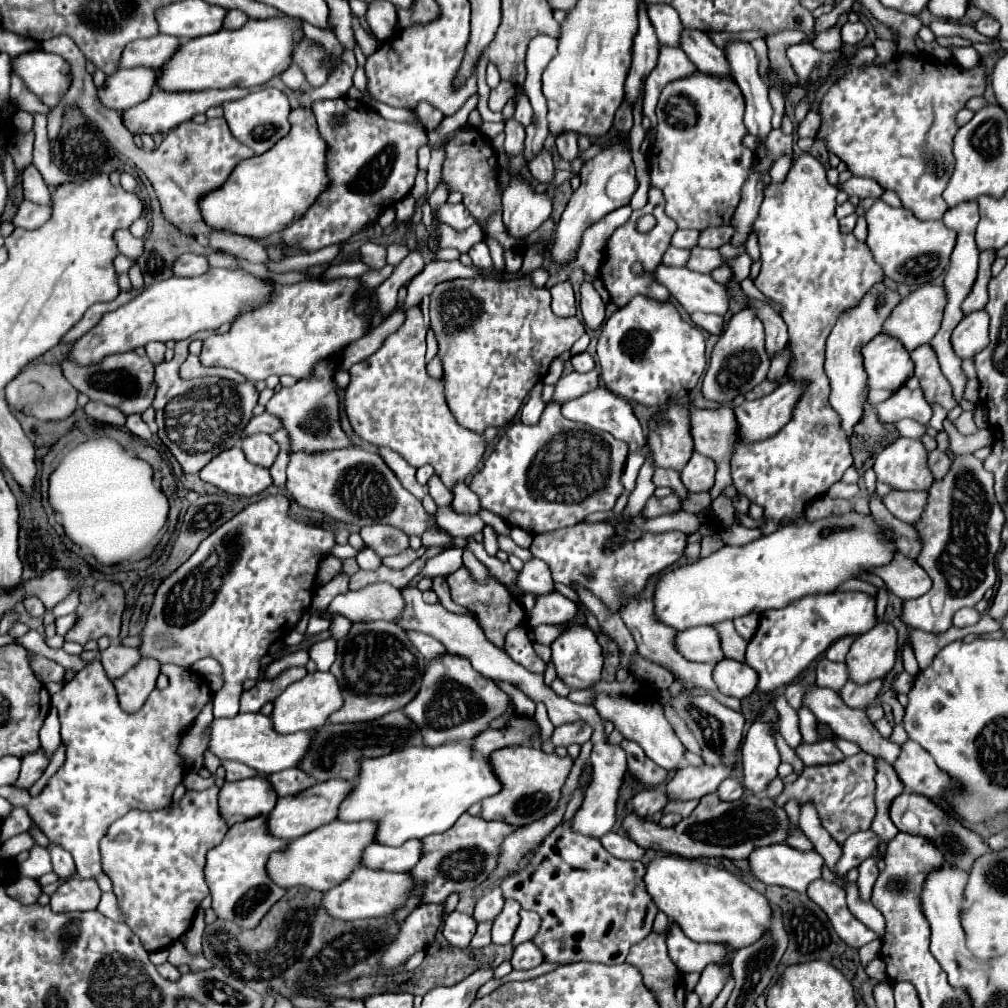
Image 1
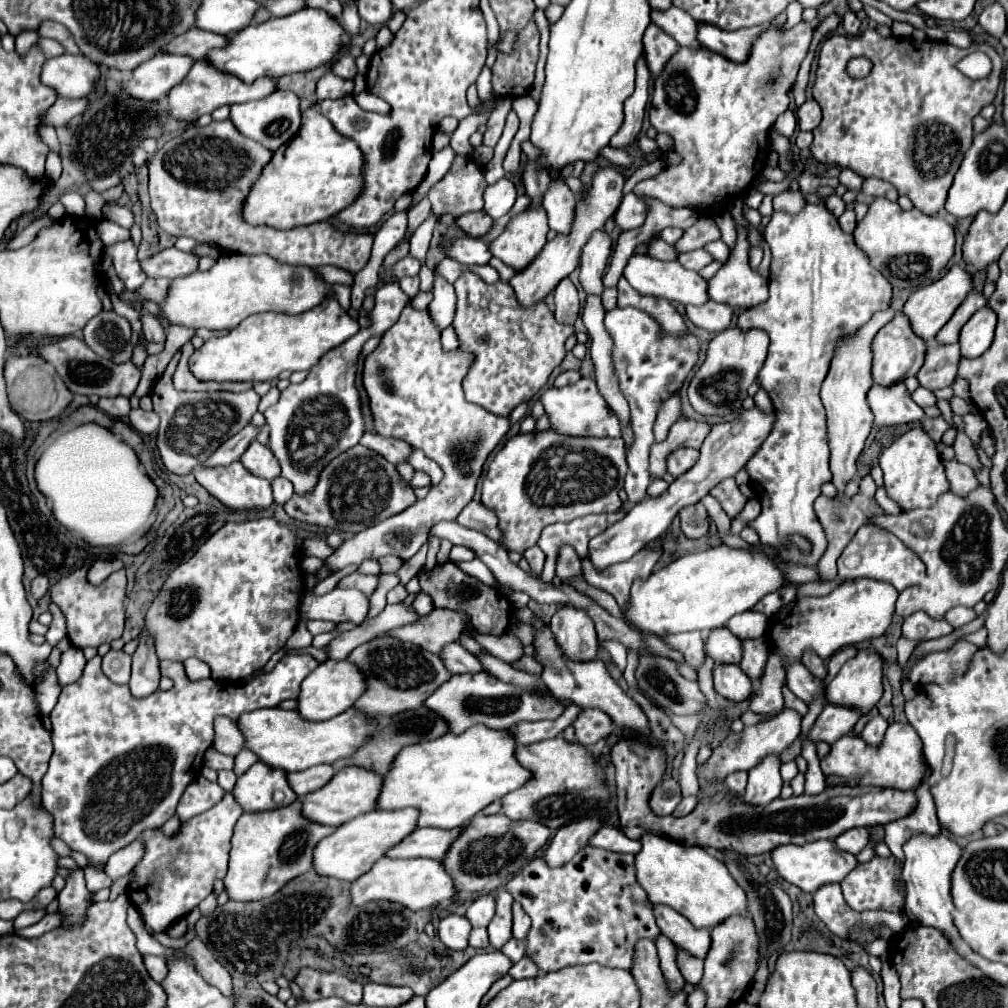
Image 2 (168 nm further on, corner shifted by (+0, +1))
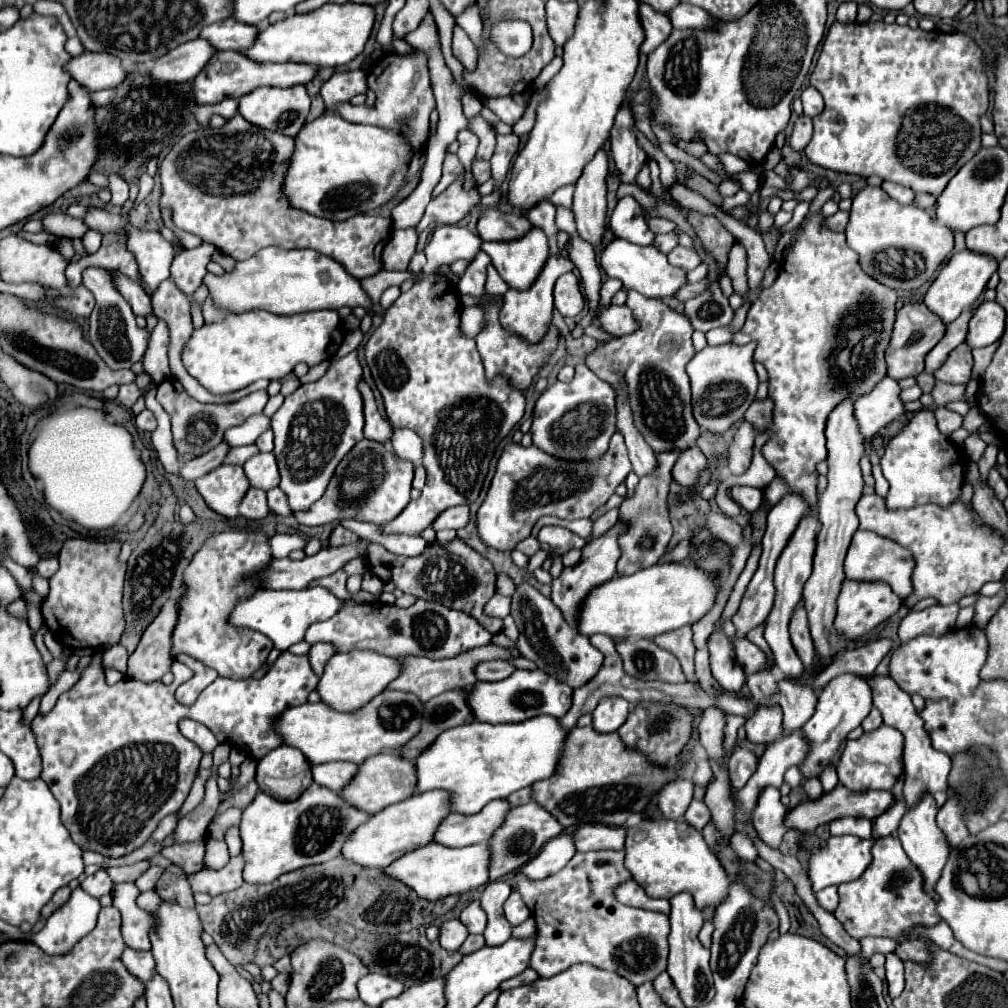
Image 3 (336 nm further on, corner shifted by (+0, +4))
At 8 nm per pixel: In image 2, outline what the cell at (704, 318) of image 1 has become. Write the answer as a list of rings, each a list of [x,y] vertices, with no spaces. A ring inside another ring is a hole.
[[[708,301],[700,307],[688,305],[686,315],[696,327],[702,327],[702,329],[714,331],[714,333],[720,333],[720,331],[728,329],[730,321],[732,321],[732,309],[728,305],[714,303],[714,301]]]

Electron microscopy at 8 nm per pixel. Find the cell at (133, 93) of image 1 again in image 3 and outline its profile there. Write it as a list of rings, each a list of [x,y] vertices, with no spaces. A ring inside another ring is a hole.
[[[204,38],[190,40],[164,54],[152,68],[152,78],[164,84],[182,84],[194,80],[212,58],[214,46]]]

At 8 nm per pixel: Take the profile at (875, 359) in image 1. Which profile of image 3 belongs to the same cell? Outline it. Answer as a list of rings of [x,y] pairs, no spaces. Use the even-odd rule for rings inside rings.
[[[904,304],[894,322],[894,334],[890,340],[890,346],[886,350],[886,362],[888,362],[888,376],[894,380],[918,376],[924,370],[924,358],[926,354],[942,340],[946,332],[946,324],[936,316],[930,314],[930,310],[924,304]]]

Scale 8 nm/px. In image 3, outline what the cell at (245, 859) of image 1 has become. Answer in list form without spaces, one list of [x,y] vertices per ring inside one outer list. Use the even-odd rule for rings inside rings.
[[[312,784],[298,800],[280,802],[258,792],[254,802],[242,812],[240,834],[242,834],[242,856],[246,860],[244,880],[252,884],[274,882],[278,876],[310,866],[334,860],[342,854],[342,842],[354,834],[354,830],[366,822],[370,814],[346,806],[338,792],[326,790],[326,786]]]

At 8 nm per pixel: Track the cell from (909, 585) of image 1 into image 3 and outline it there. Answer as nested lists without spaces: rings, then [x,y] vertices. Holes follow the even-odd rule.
[[[858,530],[854,534],[852,544],[848,548],[848,554],[846,554],[846,562],[844,562],[846,578],[860,580],[860,582],[876,582],[876,580],[882,580],[882,582],[890,584],[892,590],[902,600],[912,594],[912,582],[910,582],[912,570],[914,570],[914,558],[912,558],[912,554],[906,548],[898,546],[896,542],[892,542],[888,538],[882,538],[878,534],[864,532],[864,530]]]

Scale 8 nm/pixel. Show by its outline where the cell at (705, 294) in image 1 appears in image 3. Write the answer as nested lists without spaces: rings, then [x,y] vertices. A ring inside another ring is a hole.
[[[612,240],[600,254],[600,266],[610,278],[622,280],[624,288],[636,290],[646,298],[666,298],[674,296],[676,290],[686,284],[686,270],[670,266],[666,254],[656,250],[654,246],[638,246],[624,240]]]

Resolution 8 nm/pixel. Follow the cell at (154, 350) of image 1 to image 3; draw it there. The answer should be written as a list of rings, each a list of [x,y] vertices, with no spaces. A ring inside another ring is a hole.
[[[112,272],[112,280],[116,290],[126,298],[126,302],[132,306],[136,316],[146,316],[152,312],[152,304],[150,304],[150,294],[144,292],[144,288],[140,286],[140,282],[128,278],[122,272]]]

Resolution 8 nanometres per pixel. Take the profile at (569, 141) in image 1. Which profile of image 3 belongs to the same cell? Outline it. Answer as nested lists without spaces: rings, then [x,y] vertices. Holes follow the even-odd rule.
[[[574,186],[560,188],[558,192],[554,192],[554,198],[550,198],[550,202],[554,206],[566,206],[566,208],[570,208],[572,206],[572,190],[574,190]]]

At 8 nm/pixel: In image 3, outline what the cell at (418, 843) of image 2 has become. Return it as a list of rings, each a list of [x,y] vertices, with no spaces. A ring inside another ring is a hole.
[[[498,798],[486,804],[478,814],[472,814],[470,818],[466,818],[464,814],[450,814],[440,824],[434,840],[450,848],[488,842],[494,836],[494,830],[502,826],[508,810],[510,802],[506,798]]]

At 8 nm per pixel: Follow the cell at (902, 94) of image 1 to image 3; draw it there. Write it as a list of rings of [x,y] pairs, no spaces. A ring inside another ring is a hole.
[[[834,22],[828,30],[828,36],[822,44],[820,58],[816,62],[814,72],[810,74],[810,84],[824,96],[824,110],[814,118],[814,136],[804,148],[804,154],[808,160],[816,166],[844,172],[844,174],[856,174],[856,176],[880,176],[882,180],[892,180],[900,186],[912,188],[914,192],[928,192],[938,196],[950,178],[980,150],[980,116],[986,114],[988,110],[988,78],[984,72],[984,62],[982,62],[982,50],[976,46],[976,42],[960,32],[944,34],[940,30],[926,32],[922,28],[912,30],[910,26],[898,26],[898,24],[884,24],[884,22],[854,22],[854,24],[840,24]]]

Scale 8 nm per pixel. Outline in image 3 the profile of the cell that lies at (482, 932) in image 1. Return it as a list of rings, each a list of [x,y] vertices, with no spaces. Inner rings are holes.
[[[470,934],[468,938],[466,938],[466,942],[460,946],[460,954],[462,956],[466,956],[466,954],[470,954],[470,952],[476,952],[476,950],[480,950],[484,946],[484,936],[474,936],[474,934]]]

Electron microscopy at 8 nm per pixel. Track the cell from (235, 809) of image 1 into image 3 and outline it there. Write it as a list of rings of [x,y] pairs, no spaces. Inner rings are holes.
[[[280,746],[258,760],[256,782],[262,792],[276,800],[294,800],[312,784],[312,766],[300,750]]]

